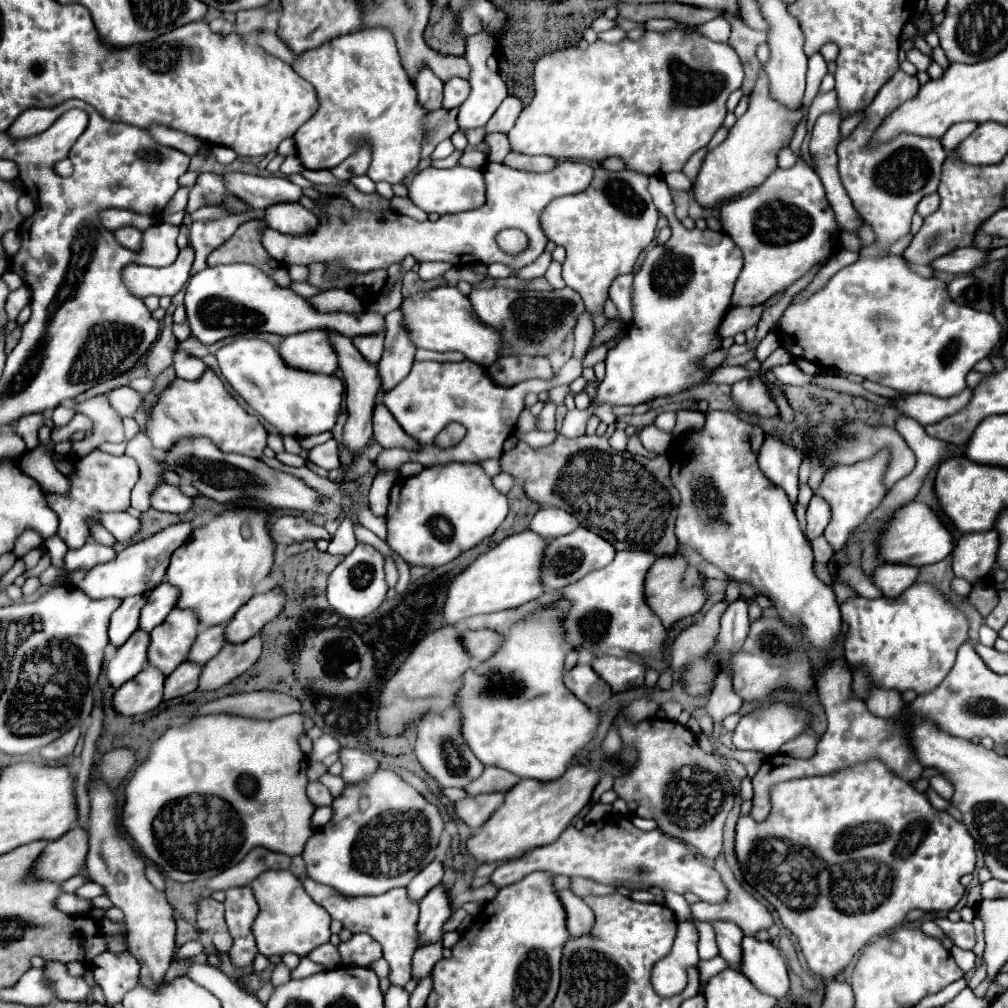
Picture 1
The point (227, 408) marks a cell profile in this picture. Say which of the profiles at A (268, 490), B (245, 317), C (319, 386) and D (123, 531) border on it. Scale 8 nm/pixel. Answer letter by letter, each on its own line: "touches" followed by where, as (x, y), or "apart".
A: touches (211, 442)
B: apart
C: touches (224, 380)
D: apart

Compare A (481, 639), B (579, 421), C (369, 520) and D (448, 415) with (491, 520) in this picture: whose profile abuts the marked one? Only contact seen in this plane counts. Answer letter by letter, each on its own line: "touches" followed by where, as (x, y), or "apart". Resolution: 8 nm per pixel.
A: apart
B: apart
C: touches (386, 528)
D: touches (452, 461)

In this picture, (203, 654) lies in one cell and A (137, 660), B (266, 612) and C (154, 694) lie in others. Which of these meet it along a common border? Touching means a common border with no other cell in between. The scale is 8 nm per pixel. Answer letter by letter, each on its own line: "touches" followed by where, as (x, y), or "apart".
A: apart
B: touches (224, 633)
C: apart

